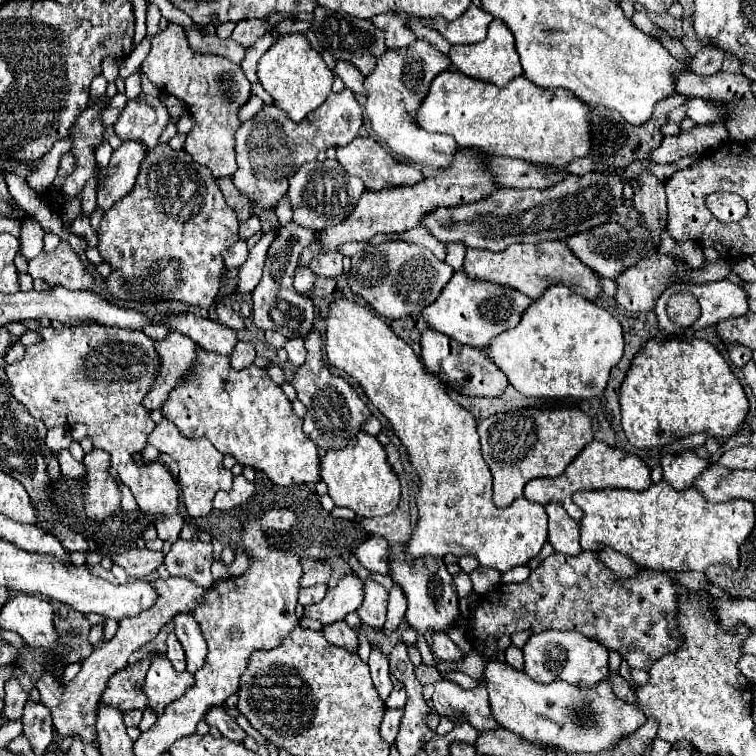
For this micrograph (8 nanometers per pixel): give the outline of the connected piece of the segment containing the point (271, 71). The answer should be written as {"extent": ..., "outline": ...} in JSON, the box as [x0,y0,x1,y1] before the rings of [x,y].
{"extent":[258,33,334,121],"outline":[[[300,33],[280,37],[258,61],[258,81],[292,121],[302,121],[310,111],[318,109],[330,95],[334,73],[326,67],[320,53],[314,51],[308,39]]]}

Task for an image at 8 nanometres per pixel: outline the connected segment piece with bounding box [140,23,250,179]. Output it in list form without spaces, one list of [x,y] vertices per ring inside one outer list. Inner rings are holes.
[[[170,23],[166,31],[158,31],[158,35],[152,37],[152,49],[140,69],[162,93],[174,95],[188,105],[188,111],[194,117],[194,127],[184,141],[184,151],[190,153],[198,165],[208,167],[216,179],[234,175],[234,133],[242,125],[238,111],[250,99],[250,81],[240,65],[234,65],[220,55],[190,53],[186,37],[182,37],[182,27]]]

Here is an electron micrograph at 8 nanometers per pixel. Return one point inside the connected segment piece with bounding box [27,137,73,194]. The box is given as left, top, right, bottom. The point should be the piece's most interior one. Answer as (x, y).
(44, 170)

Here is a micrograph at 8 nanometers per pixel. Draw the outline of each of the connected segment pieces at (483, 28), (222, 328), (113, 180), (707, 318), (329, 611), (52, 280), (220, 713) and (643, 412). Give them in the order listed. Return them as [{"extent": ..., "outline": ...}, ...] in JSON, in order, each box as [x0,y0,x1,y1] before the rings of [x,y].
[{"extent":[422,5,492,45],"outline":[[[470,5],[470,9],[458,17],[456,21],[446,21],[444,17],[434,17],[434,19],[422,19],[424,25],[436,29],[444,39],[448,39],[452,45],[456,43],[476,43],[486,37],[488,25],[492,17],[486,15],[484,9]]]},{"extent":[164,313,238,355],"outline":[[[194,313],[164,315],[164,319],[168,319],[176,331],[188,335],[194,343],[212,349],[216,353],[230,355],[234,351],[234,345],[238,343],[234,329],[228,329],[226,325],[220,325],[212,319],[196,317]]]},{"extent":[96,141,146,213],"outline":[[[138,141],[122,143],[120,149],[112,153],[106,167],[106,177],[100,181],[96,191],[96,209],[106,213],[118,199],[122,199],[134,187],[138,165],[146,155],[146,147]]]},{"extent":[684,279,748,329],"outline":[[[726,279],[706,285],[684,285],[684,291],[690,291],[702,307],[702,315],[694,323],[694,329],[716,325],[718,321],[740,317],[748,311],[746,291]]]},{"extent":[306,573,364,625],"outline":[[[346,573],[334,589],[326,591],[326,597],[318,605],[306,607],[306,617],[318,619],[324,625],[342,621],[348,613],[356,611],[364,597],[364,581],[356,573]]]},{"extent":[28,241,94,289],"outline":[[[60,241],[52,253],[42,251],[38,257],[30,259],[28,273],[32,279],[42,279],[50,287],[62,285],[66,289],[90,289],[94,285],[94,277],[84,269],[84,263],[72,251],[68,241]]]},{"extent":[204,707,246,743],"outline":[[[214,707],[214,709],[210,709],[210,713],[206,713],[204,721],[206,721],[210,727],[214,725],[226,739],[230,739],[230,741],[234,741],[234,743],[242,743],[242,741],[246,739],[246,733],[238,727],[236,719],[232,719],[232,717],[224,711],[224,707]]]},{"extent":[620,339,748,449],"outline":[[[648,339],[620,385],[622,429],[634,447],[654,449],[690,433],[732,437],[748,415],[748,399],[720,351],[704,339]]]}]

